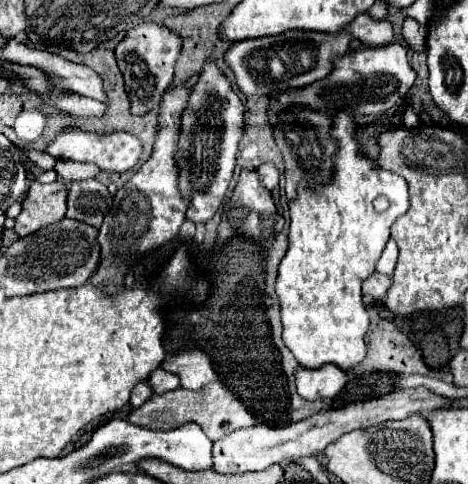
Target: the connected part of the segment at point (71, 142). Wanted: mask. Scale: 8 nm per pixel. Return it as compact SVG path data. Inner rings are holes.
M67 127L63 129L47 147L45 153L55 157L55 159L69 159L69 161L91 161L95 165L99 165L103 171L113 171L113 173L125 173L129 171L139 155L143 151L141 141L135 135L123 133L123 131L115 131L109 135L99 135L99 133L89 133L83 131L79 127Z

